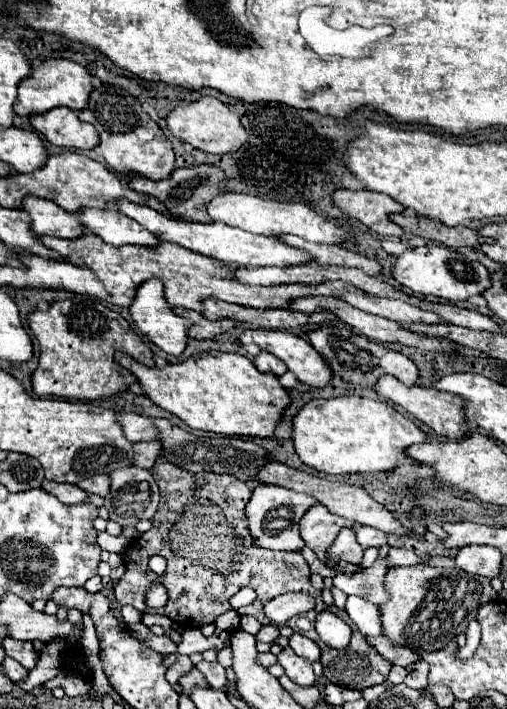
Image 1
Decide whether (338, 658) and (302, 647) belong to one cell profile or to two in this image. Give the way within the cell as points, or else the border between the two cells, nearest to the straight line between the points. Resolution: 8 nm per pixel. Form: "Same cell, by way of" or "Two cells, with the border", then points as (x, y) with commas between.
Two cells, with the border (303, 632), (305, 636), (308, 636), (310, 639), (313, 639), (314, 643), (318, 644), (318, 647), (321, 651), (320, 660)

